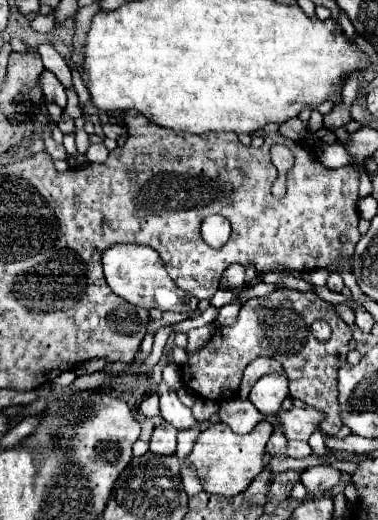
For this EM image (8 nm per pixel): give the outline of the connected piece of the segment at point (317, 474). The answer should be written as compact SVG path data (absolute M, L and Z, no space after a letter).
M311 466L303 470L301 484L307 488L309 494L313 492L325 492L341 482L341 472L331 466Z

